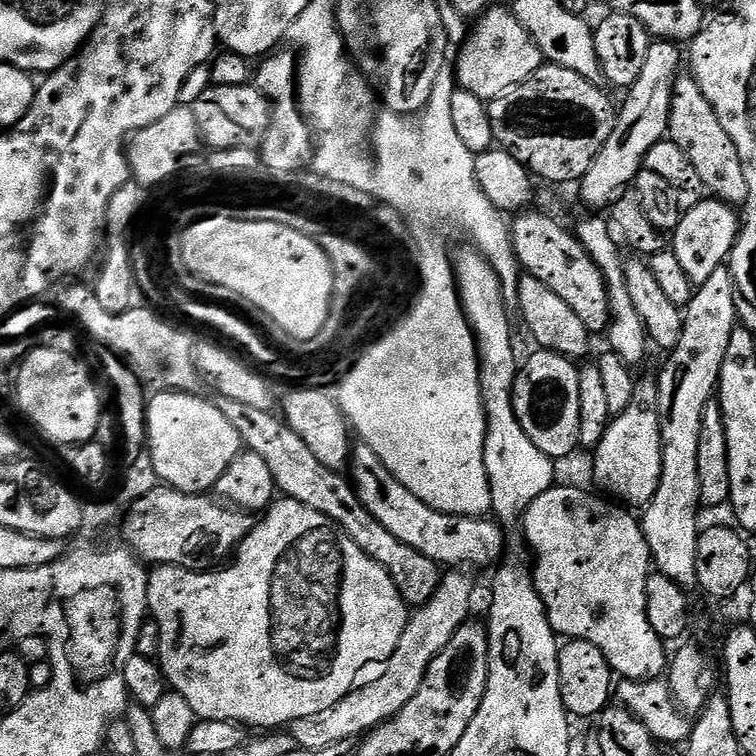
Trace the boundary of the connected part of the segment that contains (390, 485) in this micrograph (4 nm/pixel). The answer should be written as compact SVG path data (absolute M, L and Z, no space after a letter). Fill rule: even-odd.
M363 442L355 445L350 457L351 468L350 480L362 506L366 506L366 510L370 510L370 514L374 514L374 518L378 518L378 522L382 522L382 526L386 526L386 530L390 530L390 534L394 534L394 538L398 538L398 542L406 542L406 546L414 546L414 550L418 550L418 554L426 554L426 558L430 558L435 564L441 566L473 564L476 568L484 568L487 564L495 565L503 557L506 551L506 532L495 519L455 516L449 512L434 510L426 502L422 502L422 498L418 498L406 486L402 486L402 482L398 482L395 474L380 461L378 454L370 445Z

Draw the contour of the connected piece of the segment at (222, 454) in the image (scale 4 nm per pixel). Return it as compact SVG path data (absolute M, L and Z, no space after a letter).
M158 392L155 393L155 395L153 395L146 404L146 448L147 451L152 454L154 470L158 470L161 481L163 481L167 487L176 488L179 492L195 492L197 494L204 494L209 490L215 489L218 478L222 478L222 474L226 469L228 469L230 462L234 462L234 458L242 450L238 430L234 430L234 426L230 426L230 422L220 413L220 409L215 403L211 404L210 401L203 400L202 397L203 395L189 394L187 392Z

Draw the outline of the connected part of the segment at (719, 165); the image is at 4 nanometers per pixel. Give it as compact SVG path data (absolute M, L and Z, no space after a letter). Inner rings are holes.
M684 74L677 79L672 95L668 136L675 144L682 146L682 150L686 150L686 154L694 162L694 168L698 170L698 176L702 178L705 189L715 199L733 206L747 205L748 187L738 146L730 142L730 134L726 134L726 130L722 128L722 122L714 106L710 104L710 98L706 98L692 74Z

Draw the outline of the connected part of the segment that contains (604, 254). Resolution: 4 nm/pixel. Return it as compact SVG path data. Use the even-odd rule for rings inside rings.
M592 214L589 220L581 222L577 228L574 228L574 235L580 240L580 244L595 258L596 264L599 265L604 272L604 278L608 281L610 289L610 300L614 305L614 315L610 321L610 327L606 333L608 339L607 347L613 352L617 352L625 364L629 366L637 366L644 360L644 355L650 349L650 341L648 339L648 329L644 326L644 320L638 314L638 310L632 301L632 294L628 290L628 278L626 275L625 257L620 257L621 245L618 243L617 237L614 235L613 229L610 227L607 219L599 220L599 215Z

